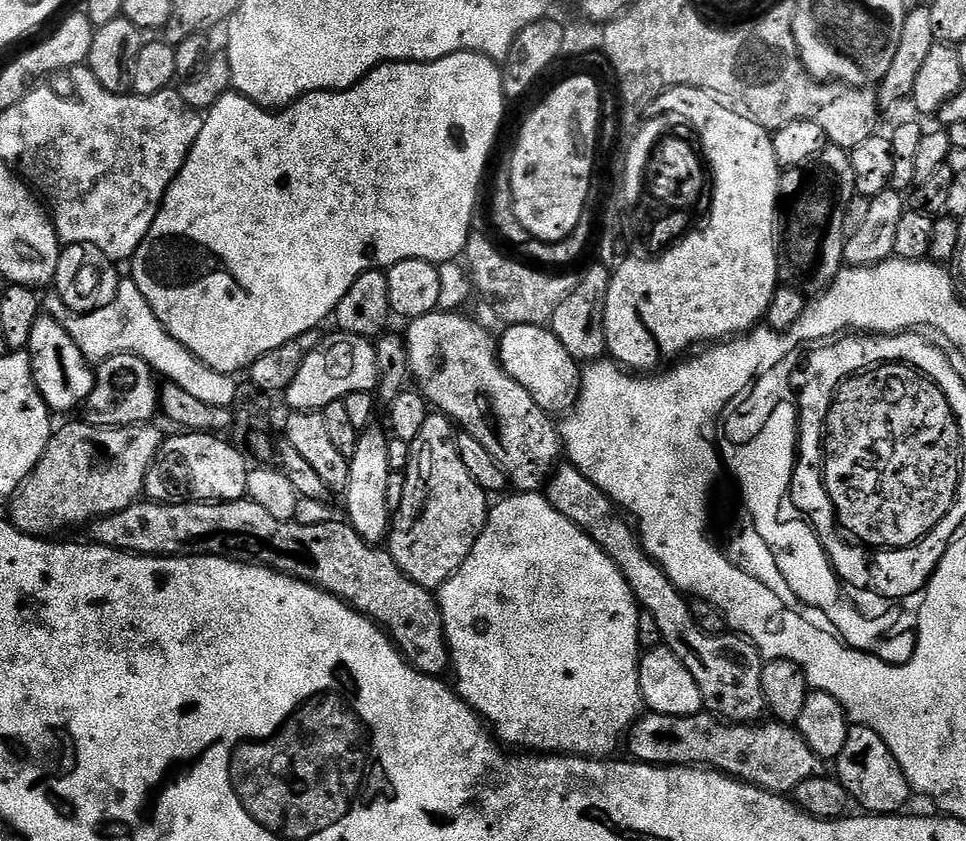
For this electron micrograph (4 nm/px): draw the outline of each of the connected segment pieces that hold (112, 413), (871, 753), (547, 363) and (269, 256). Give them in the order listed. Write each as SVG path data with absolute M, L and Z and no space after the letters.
M131 353L110 357L99 365L96 388L86 405L87 423L105 428L121 428L131 424L147 424L158 412L158 380L152 367Z
M852 724L846 734L846 746L842 746L842 754L834 761L835 779L848 791L849 797L861 804L865 813L874 816L894 816L905 811L908 799L914 796L912 785L909 784L902 766L890 754L890 746L882 742L874 730L861 724Z
M510 324L498 336L498 355L500 365L542 406L542 410L549 414L564 414L576 403L580 394L581 365L558 342L551 327L543 324Z
M459 52L441 60L425 60L423 62L398 60L390 64L380 64L373 72L368 73L364 79L359 80L353 88L345 88L342 92L311 92L301 96L299 100L295 100L287 108L279 110L261 108L253 100L248 100L245 96L241 96L239 92L230 90L222 98L218 98L218 102L214 102L214 106L208 109L203 117L204 125L202 130L186 158L182 170L168 187L168 193L165 194L162 206L154 218L154 226L150 226L146 238L138 246L136 255L130 261L130 267L132 267L130 277L137 284L138 290L142 292L143 297L150 304L150 309L153 310L166 331L182 346L188 348L203 364L219 372L229 374L237 374L236 372L242 371L243 368L244 371L251 369L252 364L258 362L258 358L262 358L262 354L270 354L270 350L278 350L278 346L286 346L286 342L298 338L298 334L306 334L312 328L320 328L323 325L323 320L327 316L329 319L335 313L338 302L342 302L346 290L350 290L350 286L354 286L354 282L362 273L369 270L387 270L398 262L406 262L410 258L429 260L431 264L439 266L448 261L455 261L463 253L465 246L468 244L468 237L474 231L472 215L476 212L476 195L480 192L480 179L484 176L484 167L488 164L488 155L491 154L492 147L496 144L496 135L499 134L500 127L504 124L504 103L506 103L506 97L504 95L504 73L501 65L489 56L482 56L478 52Z

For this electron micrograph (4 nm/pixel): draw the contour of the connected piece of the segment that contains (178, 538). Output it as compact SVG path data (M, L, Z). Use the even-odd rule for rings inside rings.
M141 498L109 516L91 521L91 539L108 548L120 548L138 556L228 556L244 564L263 564L297 580L304 580L336 596L356 612L368 616L379 624L389 636L404 659L427 676L443 677L450 668L448 639L444 637L444 623L440 601L429 589L418 586L401 570L398 562L383 547L367 544L352 525L340 520L324 520L321 524L300 524L291 520L274 518L258 502L250 499L221 500L219 502L177 502L159 504L156 500Z

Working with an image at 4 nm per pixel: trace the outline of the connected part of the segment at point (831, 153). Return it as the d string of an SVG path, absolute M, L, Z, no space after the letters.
M829 146L810 164L789 168L780 177L782 201L782 268L792 275L791 287L816 298L827 292L836 275L845 267L843 227L847 207L856 191L852 157L845 149Z

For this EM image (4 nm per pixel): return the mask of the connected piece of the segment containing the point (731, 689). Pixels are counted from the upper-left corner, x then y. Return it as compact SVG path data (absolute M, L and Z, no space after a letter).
M570 462L561 463L549 477L544 495L560 514L566 515L566 518L587 533L595 545L600 547L600 551L607 554L620 567L621 574L624 575L630 590L636 596L637 604L657 620L663 647L671 650L684 663L686 670L690 670L690 674L694 674L694 682L698 682L698 690L702 690L705 709L712 715L719 716L721 720L731 720L734 724L754 724L763 721L768 706L762 690L762 670L766 661L756 647L739 634L722 636L706 634L706 630L702 630L698 626L698 622L694 622L691 603L687 599L684 601L683 594L676 589L677 581L673 577L667 576L660 569L660 565L644 549L637 529L631 523L628 525L623 520L625 517L622 515L621 509L613 504L612 499L600 488L594 486L588 476L583 475Z

